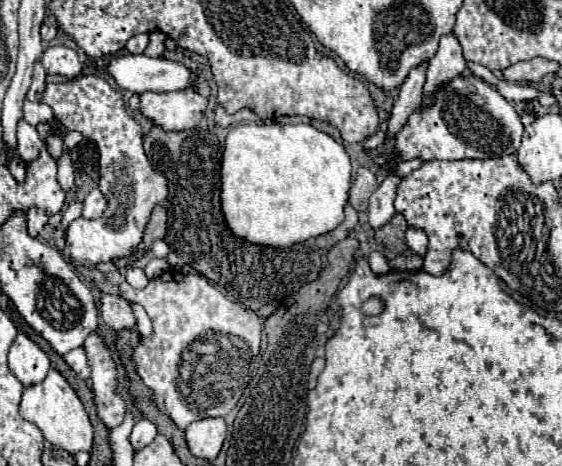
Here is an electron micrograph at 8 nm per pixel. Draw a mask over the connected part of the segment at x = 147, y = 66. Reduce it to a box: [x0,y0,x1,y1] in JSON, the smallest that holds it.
[107,55,195,95]

